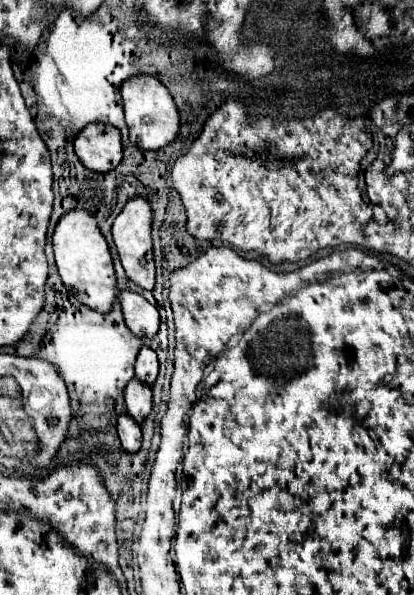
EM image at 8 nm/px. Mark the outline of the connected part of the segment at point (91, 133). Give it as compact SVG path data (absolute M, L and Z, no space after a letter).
M86 125L74 141L74 151L84 167L92 171L112 171L122 161L120 133L112 125Z

